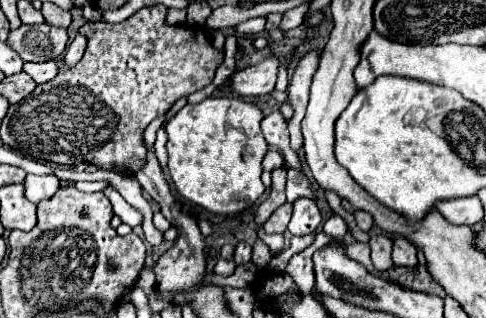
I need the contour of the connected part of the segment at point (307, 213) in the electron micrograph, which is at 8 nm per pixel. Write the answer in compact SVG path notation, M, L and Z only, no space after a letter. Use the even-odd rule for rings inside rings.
M299 198L295 202L295 210L293 210L293 216L289 222L289 232L295 236L313 234L319 224L321 224L321 212L319 212L317 204L313 200Z

